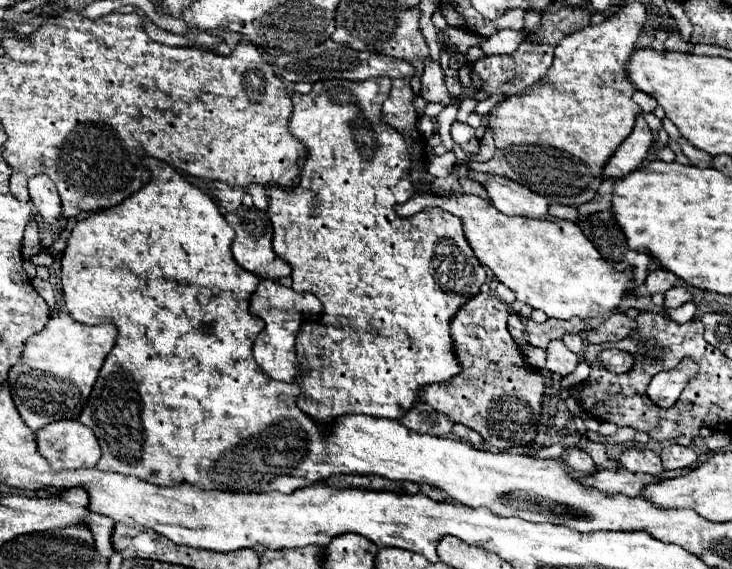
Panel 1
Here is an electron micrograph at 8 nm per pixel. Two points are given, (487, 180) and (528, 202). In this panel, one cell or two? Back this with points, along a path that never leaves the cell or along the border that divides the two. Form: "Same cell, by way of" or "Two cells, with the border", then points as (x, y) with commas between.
Same cell, by way of (493, 184)

